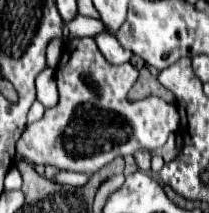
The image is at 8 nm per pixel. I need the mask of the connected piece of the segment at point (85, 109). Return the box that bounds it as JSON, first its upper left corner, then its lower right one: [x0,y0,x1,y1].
[17,37,179,175]

